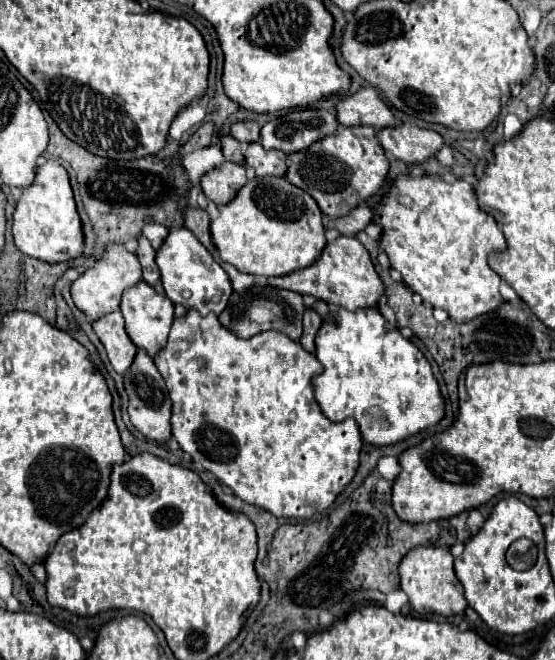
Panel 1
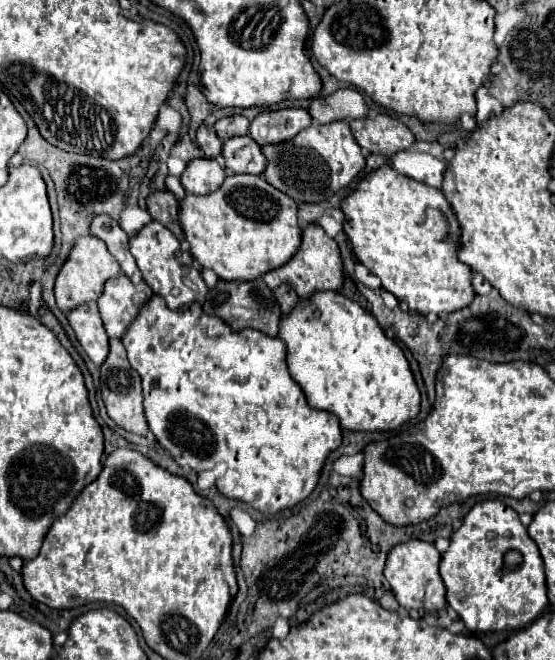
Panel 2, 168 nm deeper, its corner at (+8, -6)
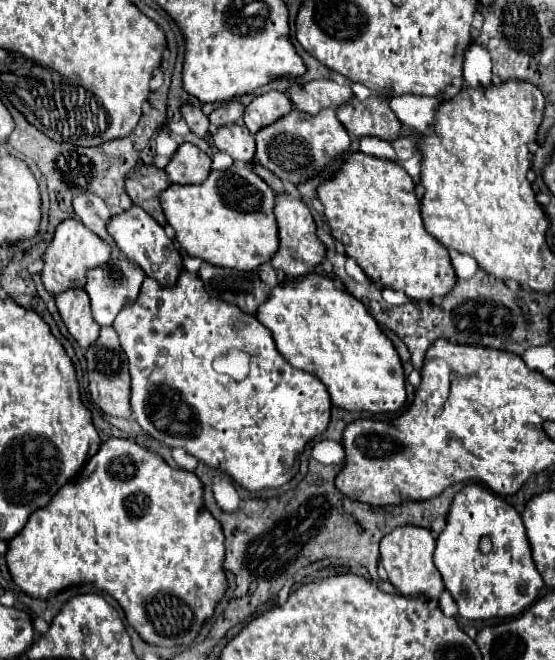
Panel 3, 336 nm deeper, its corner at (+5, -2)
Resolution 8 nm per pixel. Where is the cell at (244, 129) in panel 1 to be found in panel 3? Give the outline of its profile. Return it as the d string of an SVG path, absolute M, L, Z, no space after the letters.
M231 101L227 105L221 105L217 107L209 119L211 119L211 125L213 127L223 127L223 125L233 125L233 123L239 123L243 119L243 113L245 113L245 107L239 103L239 101Z

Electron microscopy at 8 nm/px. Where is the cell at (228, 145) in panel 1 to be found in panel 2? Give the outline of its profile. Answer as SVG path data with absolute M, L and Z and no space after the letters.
M200 125L196 129L196 141L198 141L198 147L202 149L202 153L210 159L214 159L216 155L222 153L222 141L218 139L218 135L214 133L212 127L206 127L206 125Z

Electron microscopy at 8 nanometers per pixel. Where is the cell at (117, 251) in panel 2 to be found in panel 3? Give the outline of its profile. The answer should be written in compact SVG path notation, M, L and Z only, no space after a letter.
M79 195L77 199L73 199L73 211L81 219L83 225L87 225L93 233L97 233L103 241L107 241L111 245L111 249L117 249L117 243L113 241L113 237L107 231L111 213L103 199L99 199L95 195Z

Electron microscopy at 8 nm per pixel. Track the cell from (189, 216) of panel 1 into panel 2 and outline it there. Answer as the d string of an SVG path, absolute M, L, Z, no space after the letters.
M156 191L156 193L148 195L146 207L154 221L168 227L178 239L184 239L182 227L178 221L178 201L170 191Z

